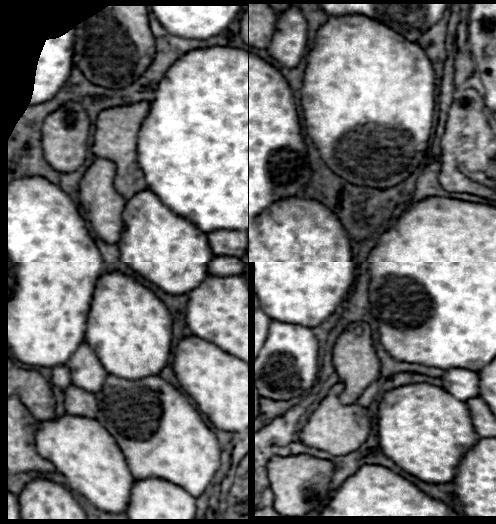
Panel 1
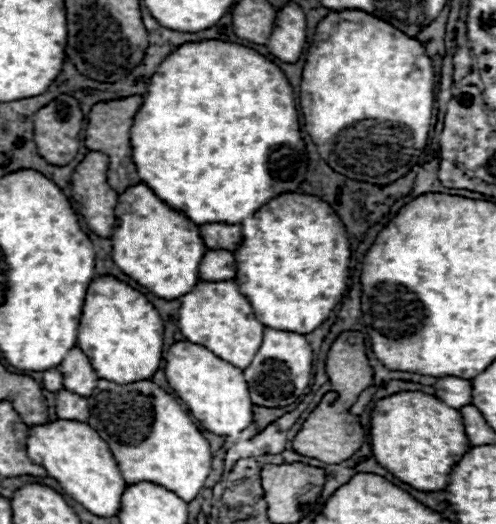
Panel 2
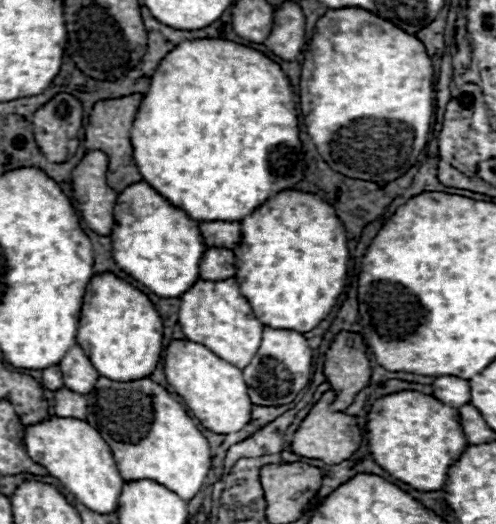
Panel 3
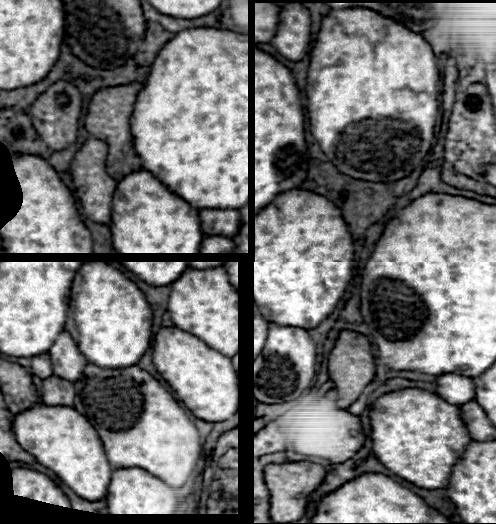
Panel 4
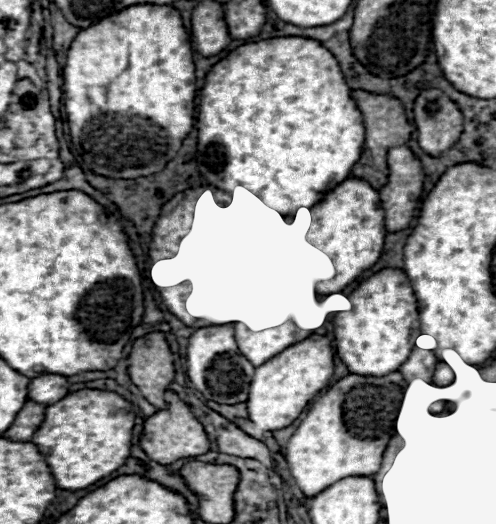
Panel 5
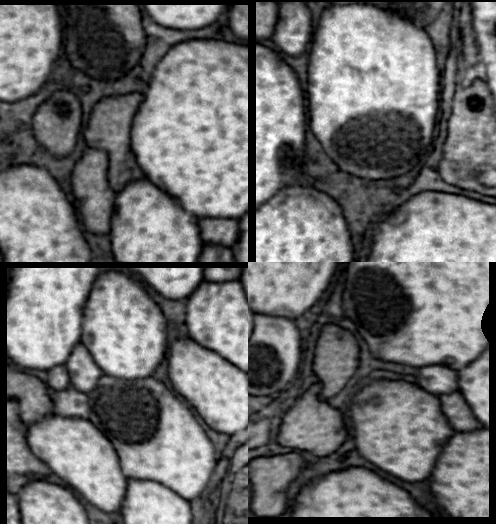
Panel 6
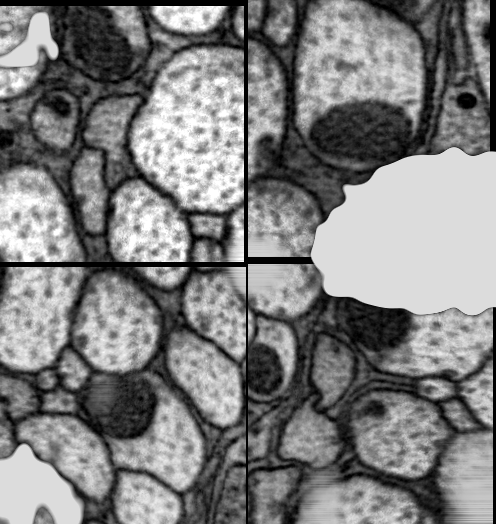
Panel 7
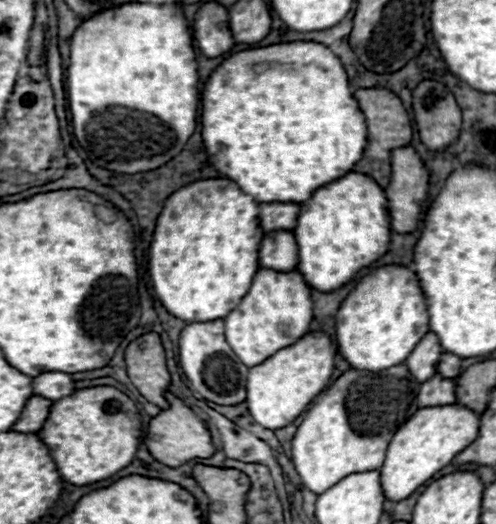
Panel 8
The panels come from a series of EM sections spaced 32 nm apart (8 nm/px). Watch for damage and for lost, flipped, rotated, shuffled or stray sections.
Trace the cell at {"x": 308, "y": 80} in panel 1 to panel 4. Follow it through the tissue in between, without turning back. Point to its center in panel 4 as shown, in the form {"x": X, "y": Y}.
{"x": 372, "y": 92}

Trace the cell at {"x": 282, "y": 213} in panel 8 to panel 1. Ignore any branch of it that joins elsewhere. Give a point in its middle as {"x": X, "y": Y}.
{"x": 223, "y": 244}

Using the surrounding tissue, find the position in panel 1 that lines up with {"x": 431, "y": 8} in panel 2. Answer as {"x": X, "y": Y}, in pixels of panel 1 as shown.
{"x": 432, "y": 11}

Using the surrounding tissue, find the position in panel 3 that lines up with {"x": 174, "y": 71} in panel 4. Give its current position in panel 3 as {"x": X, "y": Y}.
{"x": 175, "y": 81}

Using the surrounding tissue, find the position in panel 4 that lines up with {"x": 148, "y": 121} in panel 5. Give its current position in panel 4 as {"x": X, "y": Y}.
{"x": 353, "y": 123}

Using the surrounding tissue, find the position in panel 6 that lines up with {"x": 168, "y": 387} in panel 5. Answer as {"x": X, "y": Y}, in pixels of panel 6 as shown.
{"x": 319, "y": 379}

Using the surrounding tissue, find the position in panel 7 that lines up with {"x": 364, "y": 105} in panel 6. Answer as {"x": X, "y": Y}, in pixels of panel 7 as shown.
{"x": 348, "y": 99}

